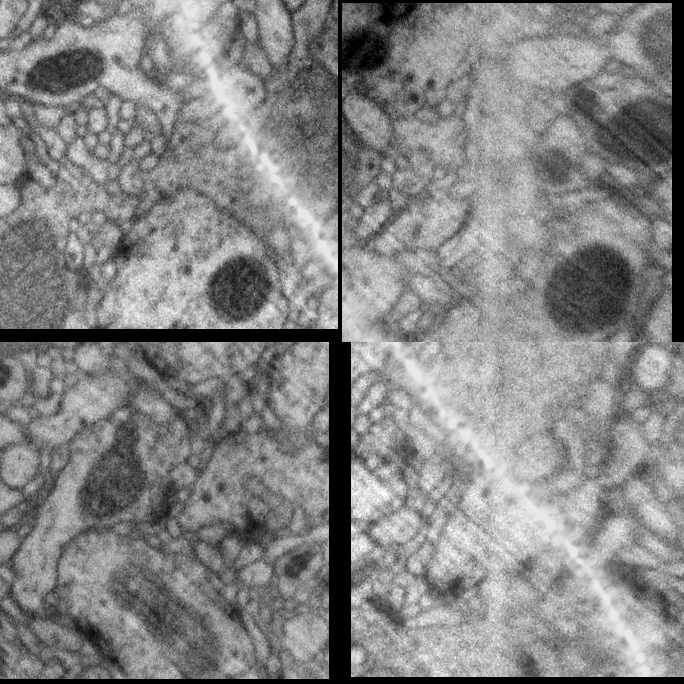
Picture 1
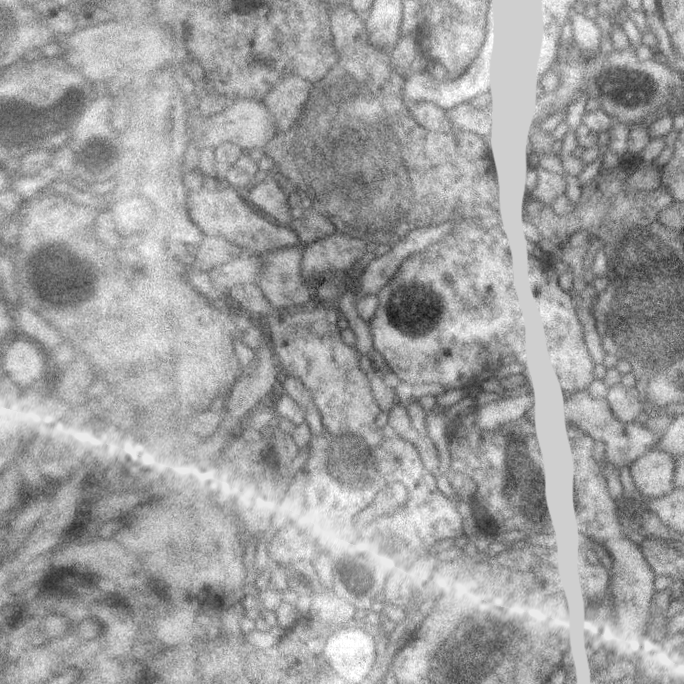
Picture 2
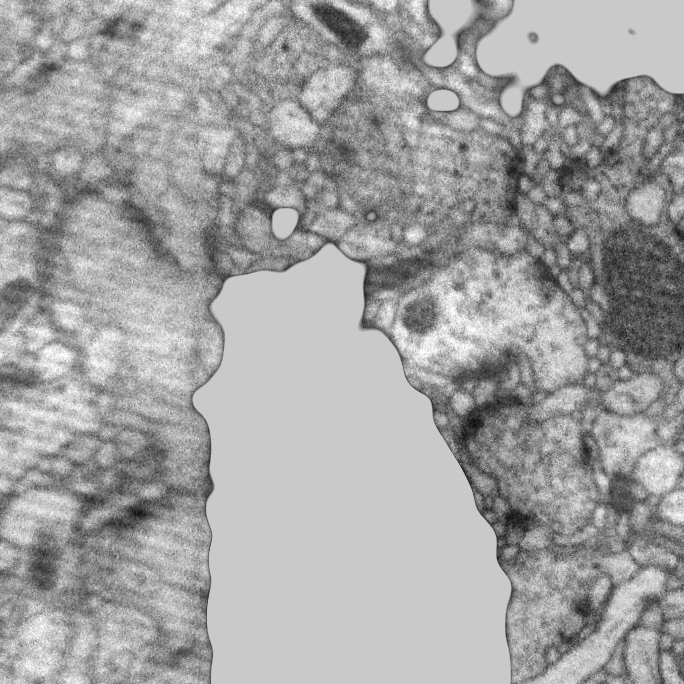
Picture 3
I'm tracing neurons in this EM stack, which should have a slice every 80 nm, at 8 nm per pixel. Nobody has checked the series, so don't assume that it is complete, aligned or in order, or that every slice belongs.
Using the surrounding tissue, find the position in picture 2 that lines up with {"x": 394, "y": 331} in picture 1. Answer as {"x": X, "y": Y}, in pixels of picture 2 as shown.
{"x": 257, "y": 317}

